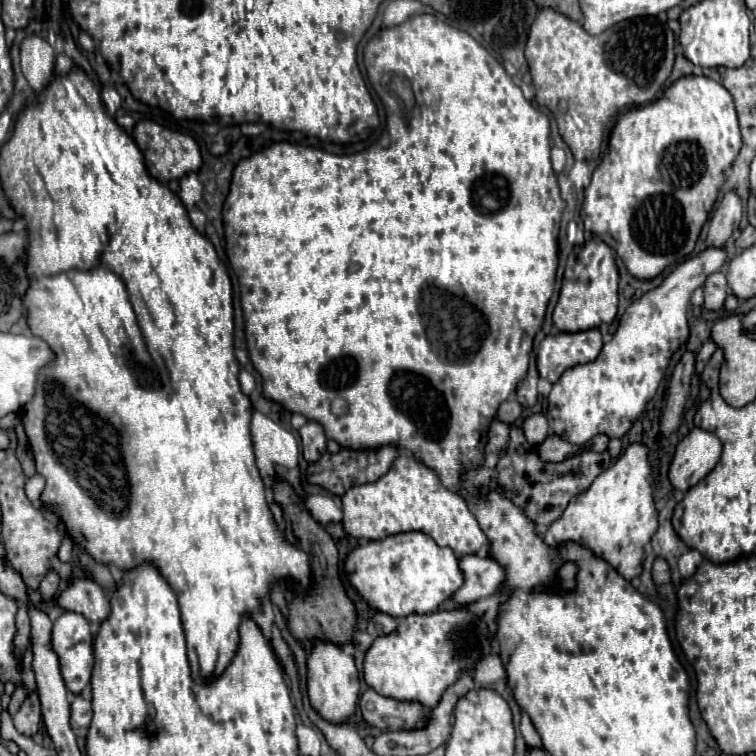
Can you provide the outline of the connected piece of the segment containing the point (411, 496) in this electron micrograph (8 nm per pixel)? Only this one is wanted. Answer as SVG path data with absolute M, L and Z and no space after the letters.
M400 453L394 459L390 471L378 481L350 487L342 497L342 511L344 511L342 519L344 531L356 539L384 539L388 535L396 535L402 531L422 531L430 535L440 547L450 547L456 555L474 555L482 545L488 543L484 531L478 525L478 519L468 509L466 501L460 495L446 489L432 469L428 469L424 463L416 461L408 453Z

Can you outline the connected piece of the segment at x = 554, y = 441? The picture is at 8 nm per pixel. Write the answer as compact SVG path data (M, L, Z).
M556 433L548 435L548 437L544 439L544 443L538 445L540 459L542 459L542 461L554 461L554 463L556 463L556 461L564 461L564 459L572 457L572 453L578 453L578 451L580 451L578 445L568 443L566 439L558 437Z

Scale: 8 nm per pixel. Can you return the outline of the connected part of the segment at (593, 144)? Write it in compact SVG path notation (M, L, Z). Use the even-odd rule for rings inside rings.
M542 9L530 27L526 61L530 65L532 85L536 89L536 103L548 107L556 115L560 137L570 147L574 159L598 159L602 143L602 131L598 129L598 123L608 121L608 117L614 117L626 105L646 105L654 101L656 93L662 89L674 65L674 33L656 17L636 17L616 23L602 35L590 35L580 23L568 19L566 15L552 9ZM560 101L568 103L564 113L558 111Z

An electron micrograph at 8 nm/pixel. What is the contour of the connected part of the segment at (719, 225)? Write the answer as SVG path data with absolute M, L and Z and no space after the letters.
M734 189L726 191L718 209L712 215L710 231L708 231L708 245L722 247L732 237L734 229L740 225L742 209L744 209L742 197Z

